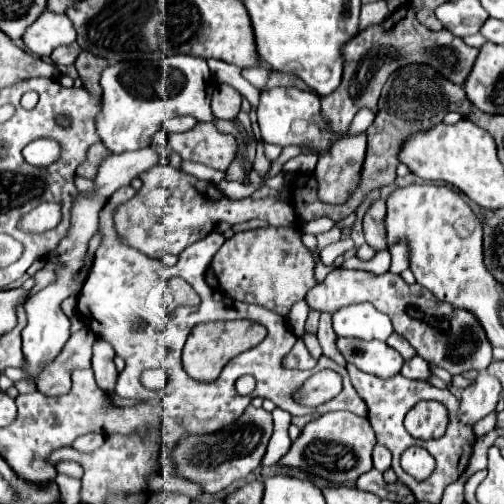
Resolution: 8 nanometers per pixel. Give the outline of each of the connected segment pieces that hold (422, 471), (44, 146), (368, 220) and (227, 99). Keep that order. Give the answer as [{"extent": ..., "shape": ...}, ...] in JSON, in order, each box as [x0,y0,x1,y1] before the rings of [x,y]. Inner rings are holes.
[{"extent":[402,446,434,480],"shape":[[[412,446],[412,448],[408,448],[402,454],[402,468],[408,474],[412,474],[414,478],[426,480],[432,474],[432,470],[434,470],[434,460],[432,460],[432,456],[424,448]]]},{"extent":[24,140,60,166],"shape":[[[36,140],[34,144],[24,148],[24,158],[36,166],[44,166],[44,164],[52,164],[56,162],[56,158],[60,156],[58,150],[60,146],[54,140]]]},{"extent":[364,198,386,250],"shape":[[[378,198],[372,202],[368,212],[364,214],[364,236],[366,242],[374,250],[386,250],[386,232],[384,232],[384,216],[386,216],[386,202]]]},{"extent":[212,84,242,120],"shape":[[[220,84],[212,96],[212,112],[216,118],[232,120],[240,112],[240,102],[242,102],[242,96],[238,90],[234,90],[232,86]]]}]

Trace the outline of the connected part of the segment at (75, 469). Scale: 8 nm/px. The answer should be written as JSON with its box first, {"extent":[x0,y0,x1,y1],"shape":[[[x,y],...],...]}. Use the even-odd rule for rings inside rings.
{"extent":[56,461,83,479],"shape":[[[72,461],[60,462],[56,466],[56,470],[57,470],[57,473],[62,473],[77,479],[81,479],[83,476],[82,467],[78,463],[72,462]]]}

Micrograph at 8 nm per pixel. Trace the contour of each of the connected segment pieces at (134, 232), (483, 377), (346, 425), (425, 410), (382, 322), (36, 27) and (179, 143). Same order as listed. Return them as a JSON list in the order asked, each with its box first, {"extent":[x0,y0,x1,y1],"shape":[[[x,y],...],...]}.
[{"extent":[114,166,294,258],"shape":[[[154,166],[138,176],[142,180],[142,188],[136,192],[132,200],[120,204],[114,212],[118,212],[116,234],[122,244],[136,248],[138,252],[160,258],[162,254],[178,256],[186,246],[198,242],[200,234],[210,234],[220,222],[238,224],[248,222],[252,218],[266,220],[270,226],[288,226],[294,228],[294,210],[280,196],[268,196],[262,200],[242,198],[232,200],[224,192],[218,190],[216,184],[198,180],[190,174],[184,174],[172,166]]]},{"extent":[460,372,502,424],"shape":[[[480,372],[476,382],[468,386],[460,396],[460,422],[462,424],[476,424],[490,412],[494,412],[502,386],[498,378],[490,376],[488,372]]]},{"extent":[280,412,376,484],"shape":[[[330,412],[312,420],[296,442],[292,442],[288,454],[280,460],[284,466],[300,468],[302,472],[322,476],[334,484],[354,484],[356,478],[372,468],[372,448],[376,444],[374,430],[368,418],[360,418],[352,412]]]},{"extent":[404,401,448,438],"shape":[[[436,401],[419,402],[406,414],[404,426],[414,438],[440,438],[448,426],[448,411],[444,405]]]},{"extent":[332,302,392,340],"shape":[[[368,302],[352,304],[332,314],[332,326],[338,336],[362,340],[386,340],[392,334],[392,322]]]},{"extent":[22,10,76,56],"shape":[[[46,10],[24,32],[22,40],[30,52],[38,56],[48,56],[54,48],[62,44],[72,44],[76,40],[76,30],[66,14],[54,14]]]},{"extent":[170,124,238,170],"shape":[[[198,124],[184,134],[170,134],[170,146],[184,160],[226,170],[236,158],[238,144],[232,136],[220,134],[214,124]]]}]

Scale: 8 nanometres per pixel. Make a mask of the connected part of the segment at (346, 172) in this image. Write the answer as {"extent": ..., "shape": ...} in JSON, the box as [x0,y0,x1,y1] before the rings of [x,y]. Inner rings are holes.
{"extent":[316,132,366,204],"shape":[[[366,132],[340,138],[330,146],[330,154],[322,154],[316,164],[316,178],[320,184],[318,196],[330,204],[344,204],[358,186],[364,156]]]}

